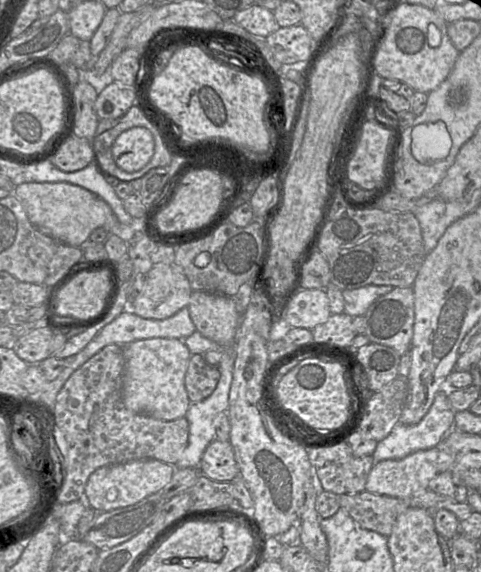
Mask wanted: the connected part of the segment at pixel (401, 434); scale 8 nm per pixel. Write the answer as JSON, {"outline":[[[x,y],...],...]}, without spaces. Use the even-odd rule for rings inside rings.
{"outline":[[[444,388],[436,394],[429,411],[419,423],[415,425],[405,425],[399,422],[386,438],[377,443],[377,447],[372,454],[374,464],[383,460],[403,459],[414,452],[436,447],[453,429],[454,418],[455,411],[451,407],[448,399],[448,388]]]}

